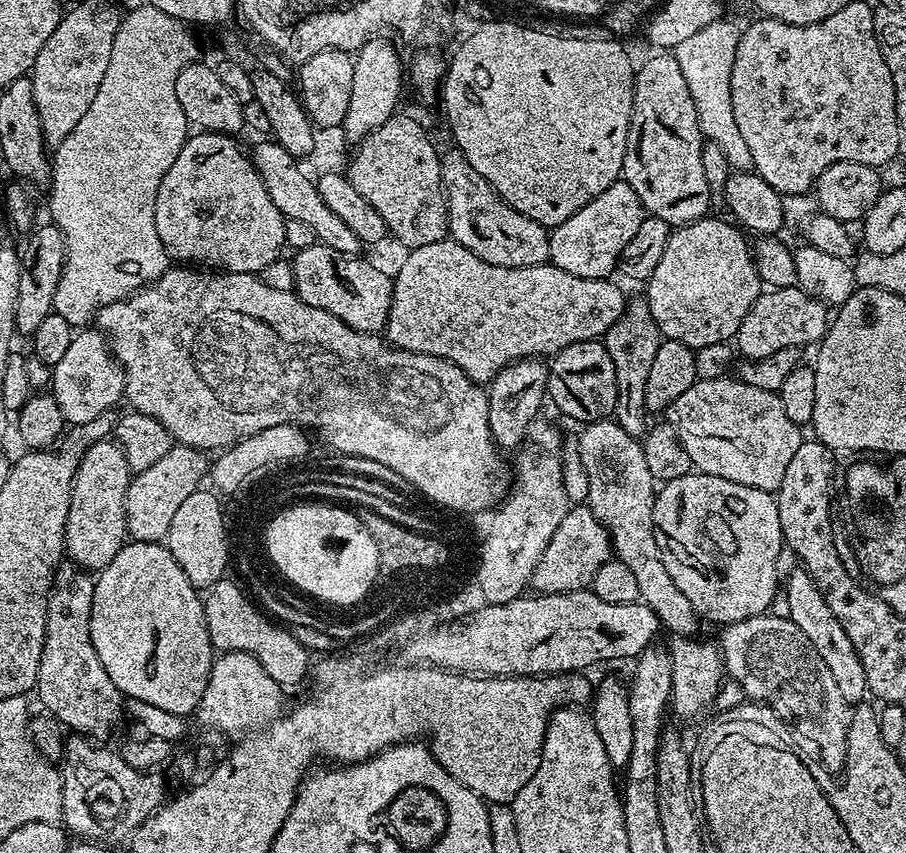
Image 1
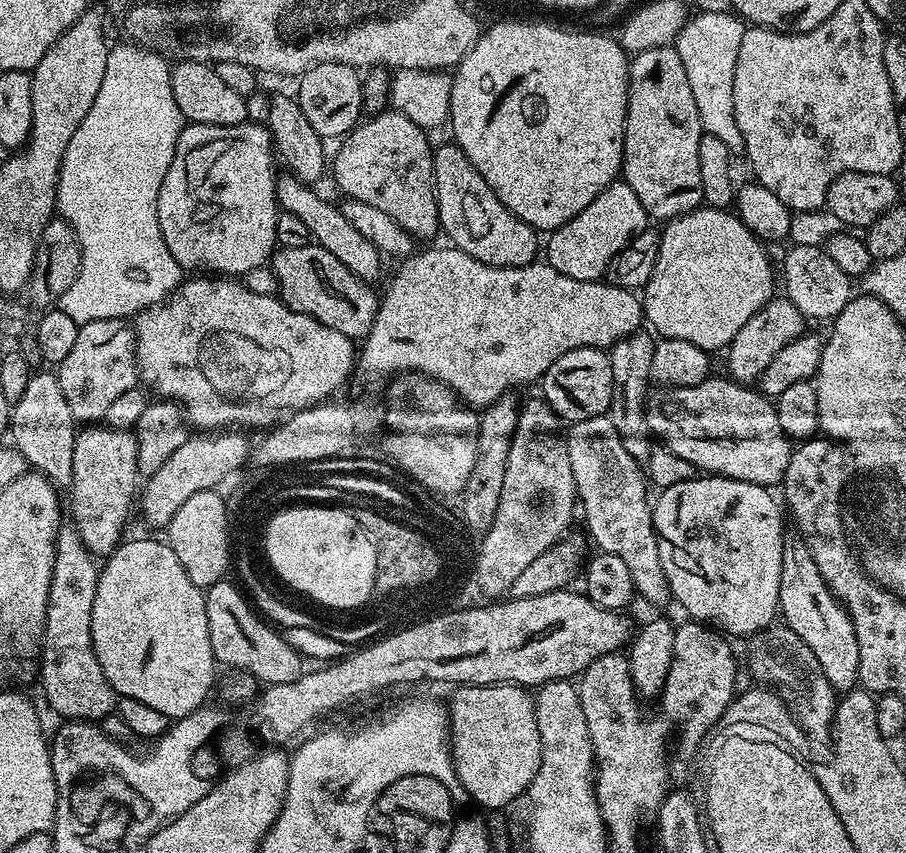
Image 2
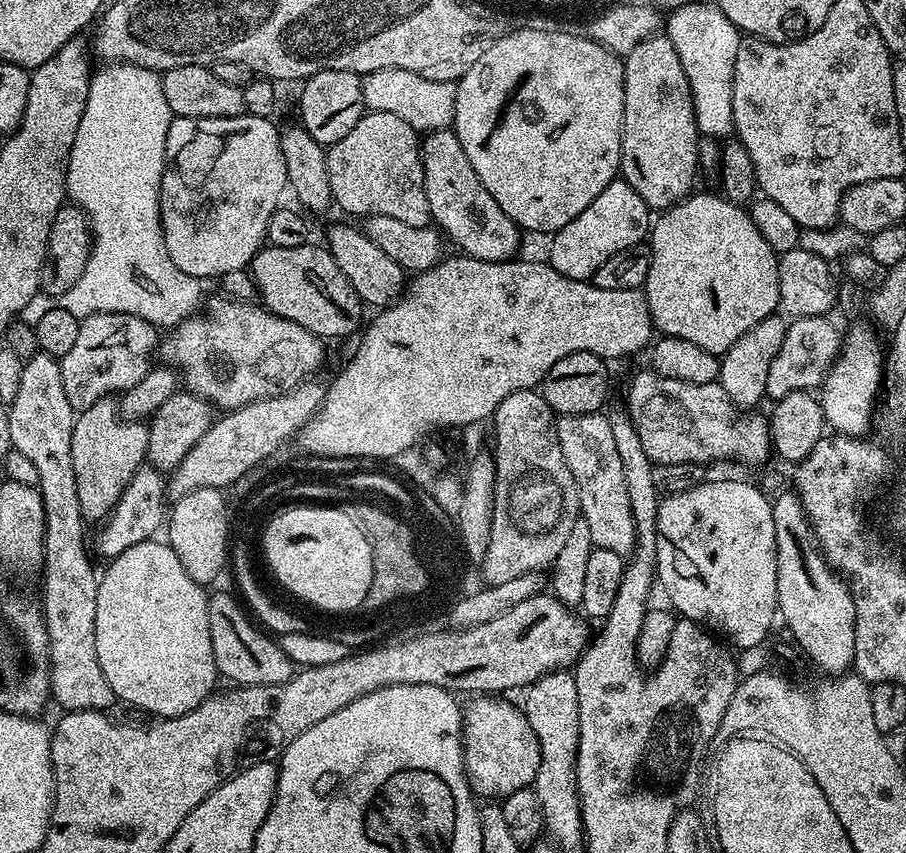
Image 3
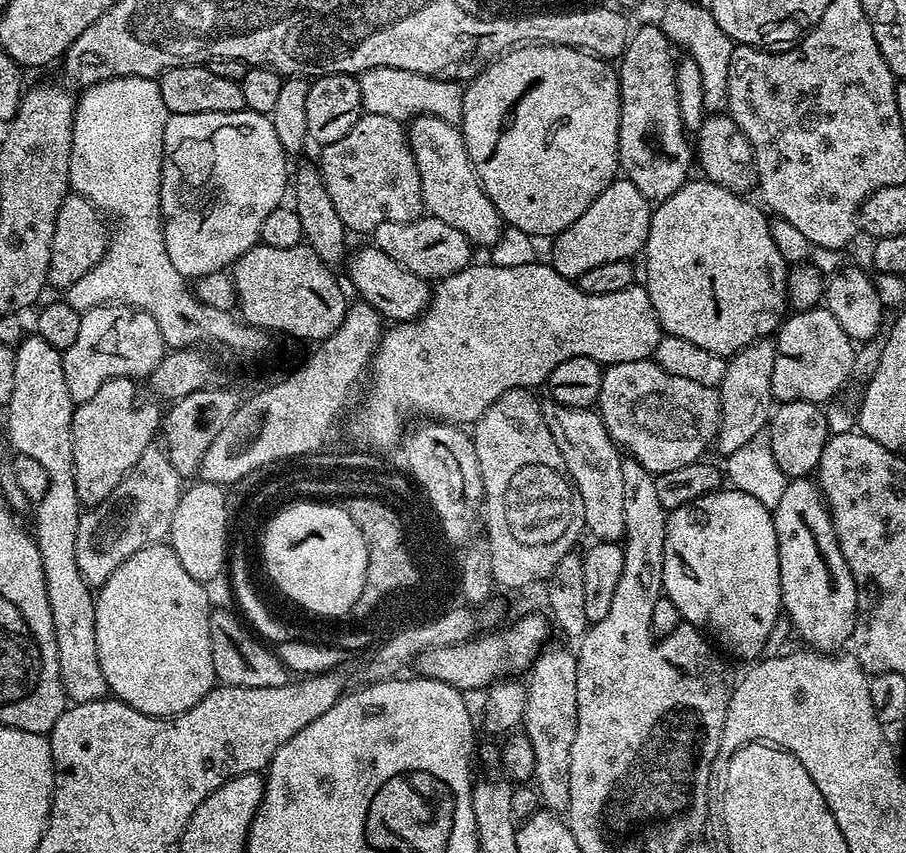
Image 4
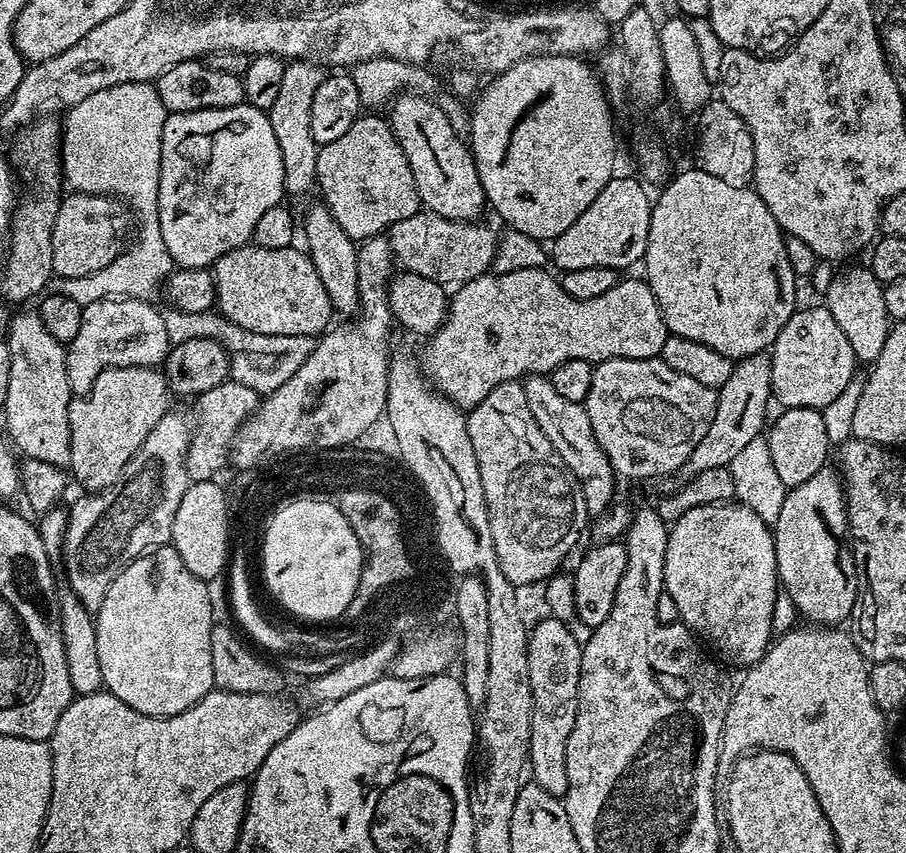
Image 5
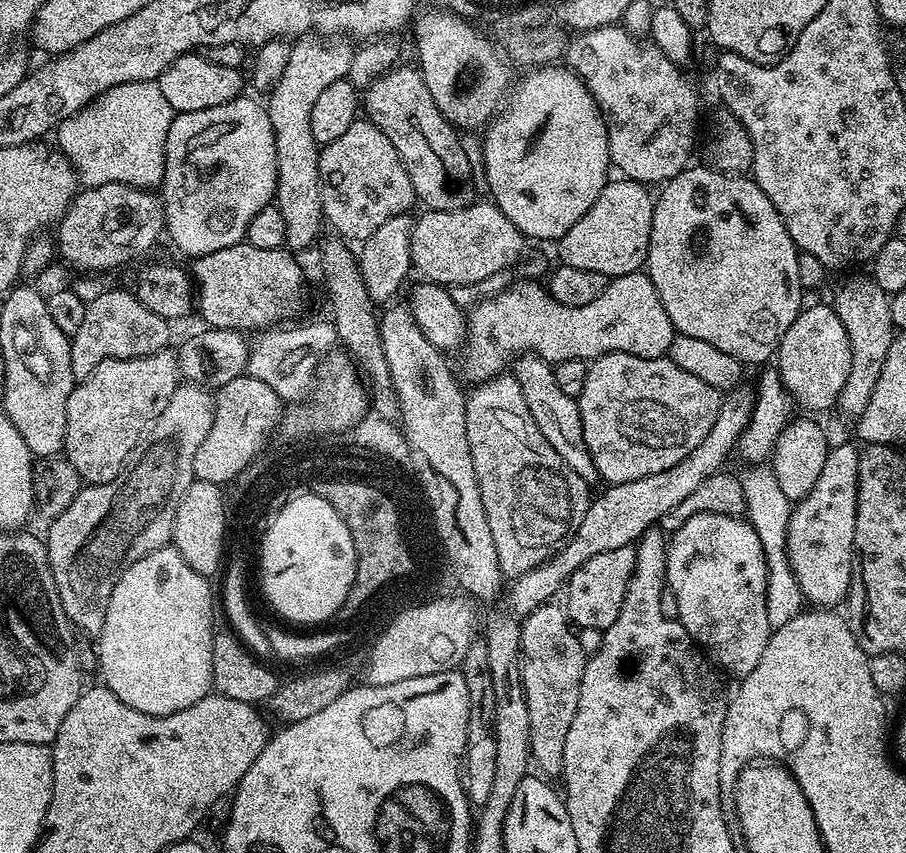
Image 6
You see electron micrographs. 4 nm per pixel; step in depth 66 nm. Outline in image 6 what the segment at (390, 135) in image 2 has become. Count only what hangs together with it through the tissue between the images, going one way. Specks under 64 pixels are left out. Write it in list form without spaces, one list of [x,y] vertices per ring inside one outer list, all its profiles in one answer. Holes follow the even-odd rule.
[[[357,118],[348,127],[342,138],[334,138],[334,142],[323,145],[318,162],[320,175],[320,205],[324,211],[327,227],[332,227],[337,237],[345,241],[362,242],[382,226],[382,222],[390,222],[390,218],[411,213],[412,204],[417,203],[416,191],[410,182],[410,174],[406,174],[406,166],[402,166],[402,158],[398,158],[398,150],[394,150],[394,142],[378,130],[367,118]]]

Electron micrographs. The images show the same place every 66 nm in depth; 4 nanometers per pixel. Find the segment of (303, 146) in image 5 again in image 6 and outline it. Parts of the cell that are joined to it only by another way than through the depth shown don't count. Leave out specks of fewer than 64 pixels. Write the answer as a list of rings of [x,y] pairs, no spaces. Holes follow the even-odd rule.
[[[309,34],[297,39],[290,50],[290,62],[278,86],[267,93],[266,107],[270,126],[274,126],[274,146],[278,158],[278,182],[276,183],[276,199],[278,210],[282,210],[282,219],[286,222],[287,247],[308,248],[317,243],[316,235],[320,232],[320,224],[325,223],[324,211],[320,205],[320,161],[321,145],[314,138],[314,130],[310,130],[310,110],[314,110],[314,101],[320,97],[322,90],[330,86],[330,82],[345,79],[350,70],[354,53],[353,46],[344,38],[325,38]]]

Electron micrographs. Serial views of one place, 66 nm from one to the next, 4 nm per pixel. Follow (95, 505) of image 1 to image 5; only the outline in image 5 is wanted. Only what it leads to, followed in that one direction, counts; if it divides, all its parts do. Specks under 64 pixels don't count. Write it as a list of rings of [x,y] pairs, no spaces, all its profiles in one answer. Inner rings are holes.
[[[118,366],[102,370],[85,396],[73,398],[70,418],[70,472],[89,493],[120,480],[130,458],[146,442],[146,434],[170,411],[168,379],[159,367]]]

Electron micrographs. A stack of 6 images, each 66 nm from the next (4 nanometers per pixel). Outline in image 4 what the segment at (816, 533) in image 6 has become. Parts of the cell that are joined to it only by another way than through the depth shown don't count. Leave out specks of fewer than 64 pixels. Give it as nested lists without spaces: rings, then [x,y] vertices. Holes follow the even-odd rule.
[[[792,478],[789,479],[786,491],[782,494],[782,498],[778,501],[778,506],[771,509],[772,521],[774,522],[774,530],[778,538],[778,566],[780,567],[780,602],[782,605],[783,615],[790,617],[792,627],[797,637],[801,636],[805,640],[809,649],[817,652],[827,652],[836,654],[841,651],[840,648],[849,643],[852,638],[852,631],[856,625],[856,607],[858,606],[858,594],[856,593],[856,583],[854,582],[854,574],[850,574],[850,566],[846,562],[846,558],[842,554],[842,550],[838,546],[838,538],[836,531],[832,525],[832,514],[828,511],[828,506],[824,502],[824,497],[820,495],[819,487],[812,478]]]

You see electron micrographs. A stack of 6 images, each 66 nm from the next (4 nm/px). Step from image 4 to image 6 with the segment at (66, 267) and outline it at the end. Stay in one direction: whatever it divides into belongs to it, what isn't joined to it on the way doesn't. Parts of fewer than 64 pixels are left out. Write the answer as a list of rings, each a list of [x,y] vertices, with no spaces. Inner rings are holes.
[[[106,182],[102,186],[85,187],[77,191],[71,207],[55,229],[54,248],[59,259],[61,256],[70,267],[77,268],[80,274],[100,274],[96,272],[108,272],[111,268],[120,268],[123,264],[146,255],[164,231],[164,205],[155,191],[135,188],[122,182]]]

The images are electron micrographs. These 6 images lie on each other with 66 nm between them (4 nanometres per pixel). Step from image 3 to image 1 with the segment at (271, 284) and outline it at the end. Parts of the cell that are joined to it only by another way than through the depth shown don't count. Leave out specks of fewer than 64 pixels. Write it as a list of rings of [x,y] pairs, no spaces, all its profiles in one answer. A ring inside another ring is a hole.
[[[319,242],[314,246],[306,246],[306,250],[295,253],[290,260],[296,297],[306,302],[306,306],[334,314],[334,318],[346,322],[346,326],[357,328],[359,332],[383,333],[388,326],[393,277],[389,273],[387,276],[382,269],[375,268],[370,261],[364,259],[360,256],[347,256]]]

